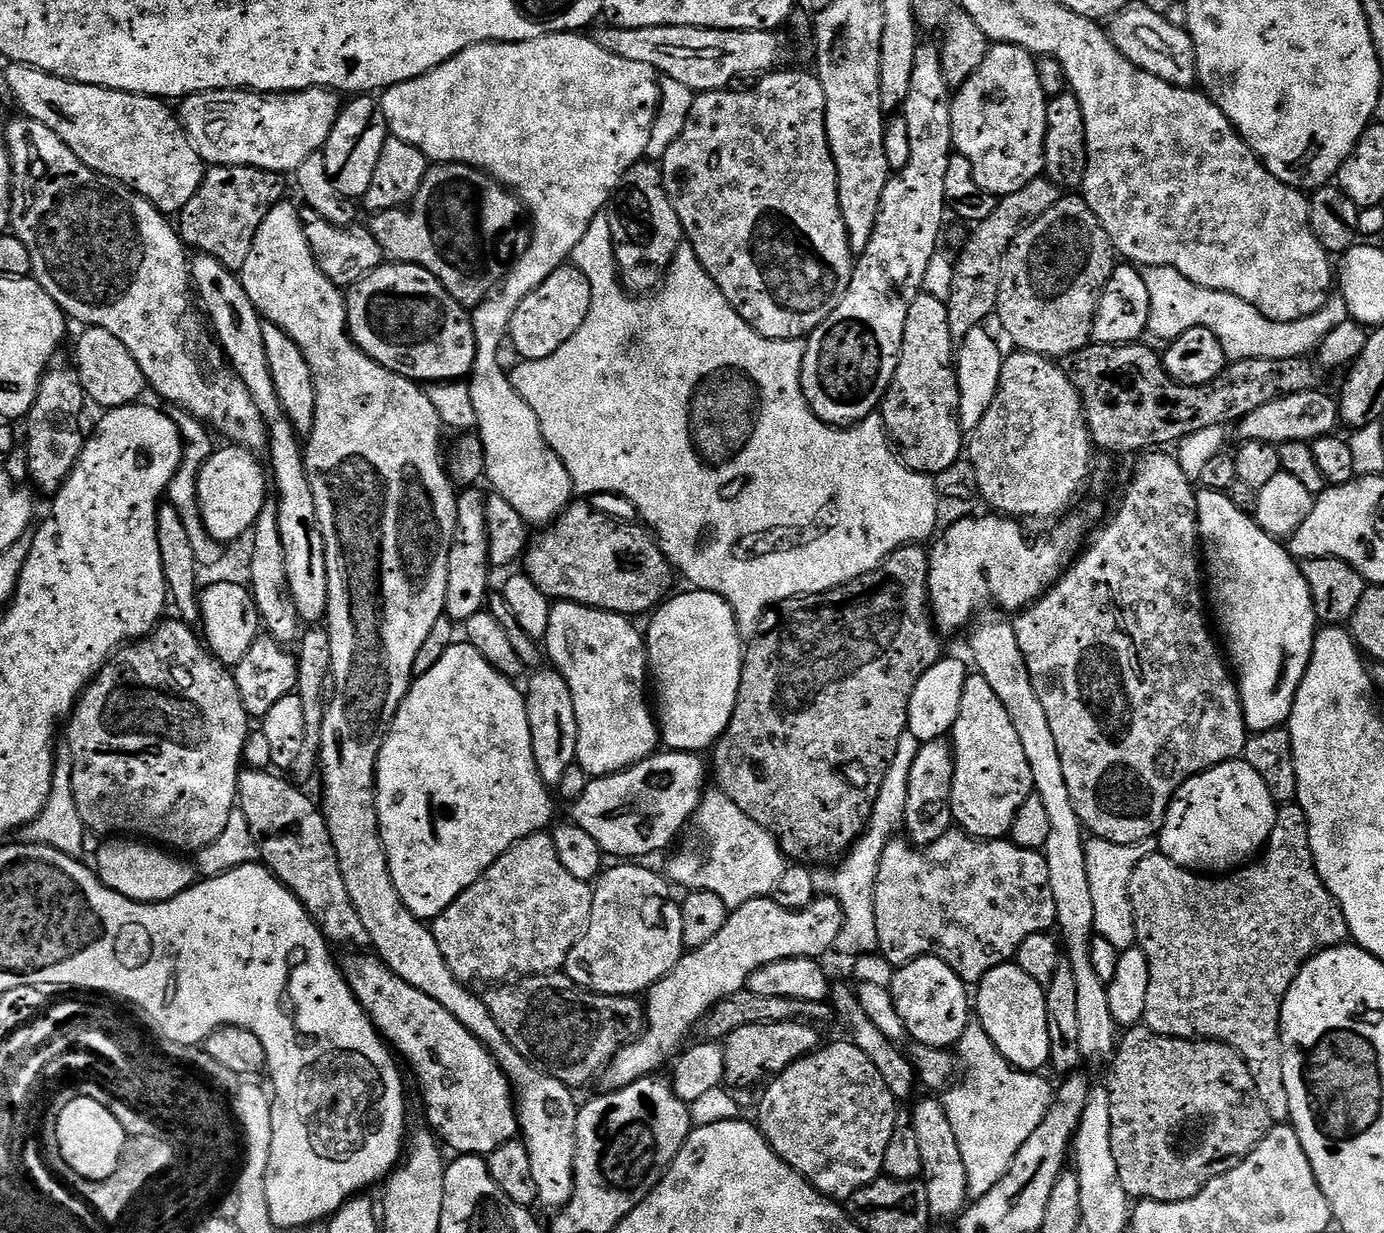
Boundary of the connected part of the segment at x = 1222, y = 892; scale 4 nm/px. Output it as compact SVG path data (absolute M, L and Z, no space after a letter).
M1299 803L1279 805L1276 809L1276 825L1270 834L1262 855L1255 862L1231 873L1213 878L1208 874L1197 874L1187 868L1179 868L1170 858L1163 854L1147 856L1134 866L1134 874L1130 878L1130 902L1134 910L1134 926L1136 927L1136 944L1146 954L1150 966L1150 990L1146 990L1146 1010L1143 1023L1159 1036L1182 1038L1183 1040L1217 1040L1228 1044L1248 1063L1250 1074L1254 1078L1254 1086L1258 1090L1258 1098L1262 1098L1262 1106L1266 1106L1266 1114L1274 1122L1284 1122L1290 1117L1290 1098L1286 1098L1286 1081L1282 1079L1282 1042L1280 1041L1280 1015L1282 1002L1294 982L1298 978L1300 968L1311 956L1321 948L1336 948L1349 939L1348 923L1340 909L1340 903L1330 894L1330 890L1322 882L1316 869L1316 863L1310 850L1310 834L1308 819Z

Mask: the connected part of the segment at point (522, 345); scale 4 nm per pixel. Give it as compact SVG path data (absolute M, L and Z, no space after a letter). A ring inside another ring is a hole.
M565 266L554 270L546 282L542 282L514 310L512 324L508 328L510 339L518 350L521 361L550 358L558 346L562 346L586 322L590 310L592 287L586 282L586 274L575 266Z

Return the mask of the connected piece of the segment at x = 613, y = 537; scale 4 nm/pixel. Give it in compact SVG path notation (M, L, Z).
M580 498L568 505L568 508L561 514L560 519L555 521L551 526L545 527L541 536L533 535L528 545L527 552L522 557L523 571L530 578L530 582L534 582L534 586L538 586L538 590L542 590L542 594L546 594L548 599L553 602L569 600L575 604L581 604L587 608L597 608L603 612L616 612L619 616L636 618L639 612L645 614L651 613L673 591L672 575L674 569L672 563L664 556L664 551L660 548L660 541L643 523L635 522L636 524L627 524L624 520L615 520L612 516L607 516L600 508L595 508L595 503L589 502L587 499Z

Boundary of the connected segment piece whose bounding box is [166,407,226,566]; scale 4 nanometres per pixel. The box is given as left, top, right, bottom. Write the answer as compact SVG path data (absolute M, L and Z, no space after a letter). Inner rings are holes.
M173 407L172 416L176 419L176 428L180 431L180 440L184 443L184 453L180 456L180 465L176 468L176 473L172 476L172 481L166 484L166 500L182 514L182 522L186 525L186 530L190 533L190 542L194 545L194 556L197 564L207 566L216 564L223 558L226 552L225 545L216 540L206 530L204 520L200 517L200 499L198 498L198 478L202 474L202 466L213 454L214 439L213 433L203 420L191 416L185 408Z

